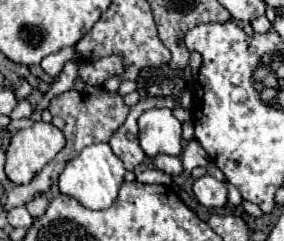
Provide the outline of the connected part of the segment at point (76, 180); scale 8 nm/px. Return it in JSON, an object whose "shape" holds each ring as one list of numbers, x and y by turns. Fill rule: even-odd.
{"shape":[[95,143,83,149,79,157,67,161,63,173,59,175,59,191,63,195,75,197,87,209,107,209,117,197,119,185,123,183,123,175,125,167,121,159,111,151,111,147,107,143]]}

